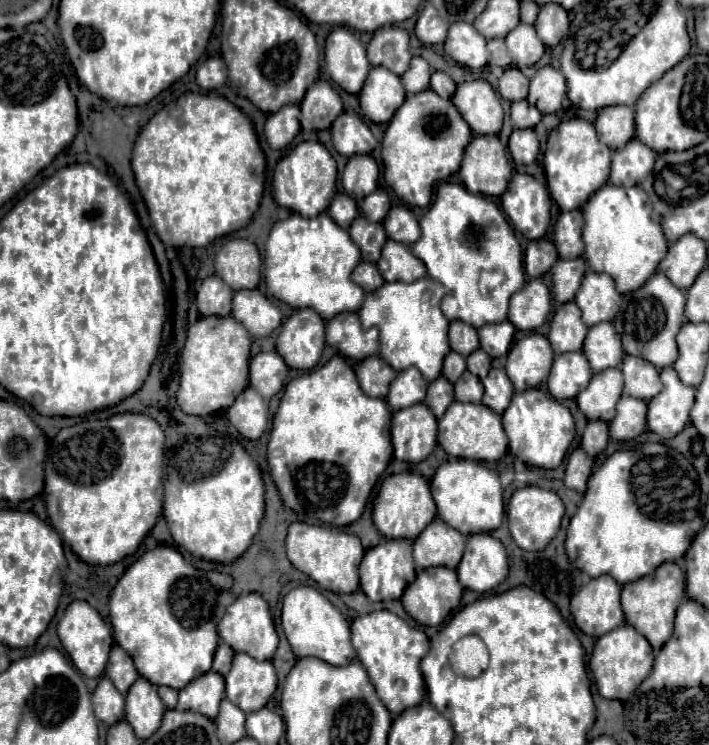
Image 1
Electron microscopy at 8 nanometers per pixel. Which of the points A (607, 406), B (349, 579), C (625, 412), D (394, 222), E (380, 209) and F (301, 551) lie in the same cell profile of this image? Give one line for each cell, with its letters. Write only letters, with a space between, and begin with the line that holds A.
A
B F
C
D
E

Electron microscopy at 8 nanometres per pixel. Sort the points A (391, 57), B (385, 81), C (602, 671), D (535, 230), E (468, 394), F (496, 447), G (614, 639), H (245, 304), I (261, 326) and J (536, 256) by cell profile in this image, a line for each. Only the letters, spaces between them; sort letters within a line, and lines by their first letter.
A
B
C G
D
E
F
H I
J

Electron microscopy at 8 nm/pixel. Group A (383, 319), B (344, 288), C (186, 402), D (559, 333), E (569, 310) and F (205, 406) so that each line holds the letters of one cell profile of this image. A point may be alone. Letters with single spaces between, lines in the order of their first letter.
A
B
C F
D E

